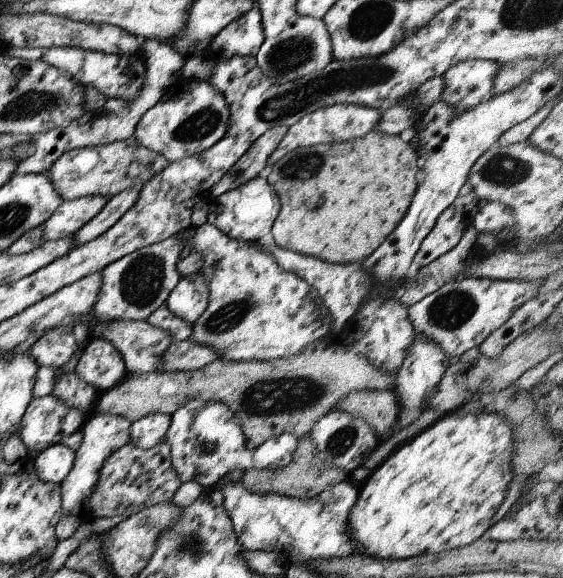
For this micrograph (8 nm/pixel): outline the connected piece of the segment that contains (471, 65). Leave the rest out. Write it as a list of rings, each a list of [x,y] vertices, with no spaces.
[[[469,59],[456,62],[441,75],[443,88],[438,100],[449,105],[456,114],[464,113],[476,107],[480,102],[490,97],[491,81],[496,70],[496,63],[490,60]]]

